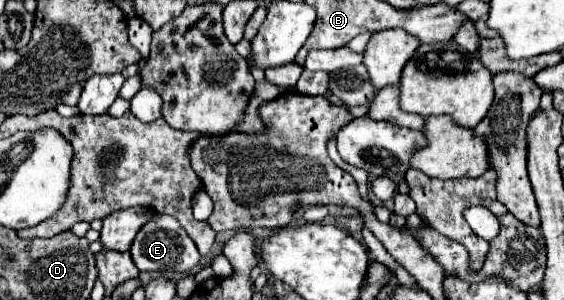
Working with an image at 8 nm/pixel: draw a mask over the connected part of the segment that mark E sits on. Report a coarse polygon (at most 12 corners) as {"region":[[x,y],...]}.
{"region":[[155,213],[131,245],[139,271],[191,271],[199,251]]}

